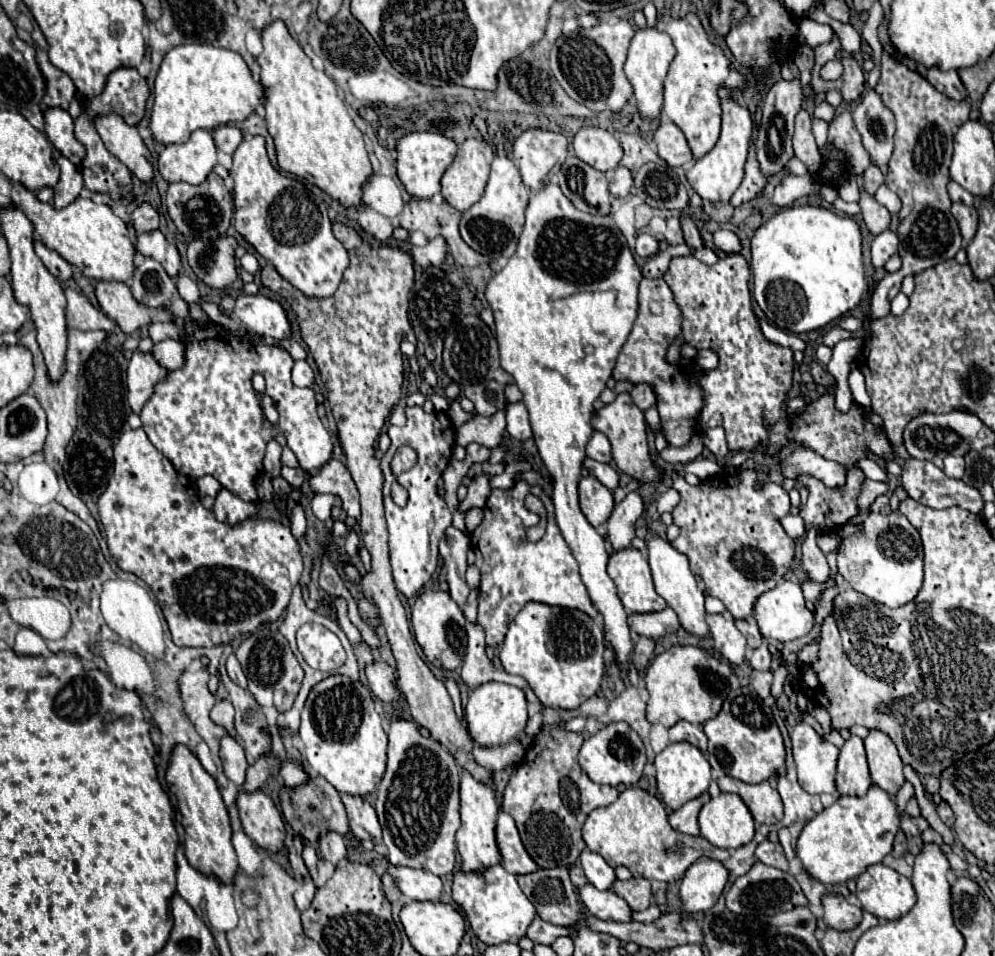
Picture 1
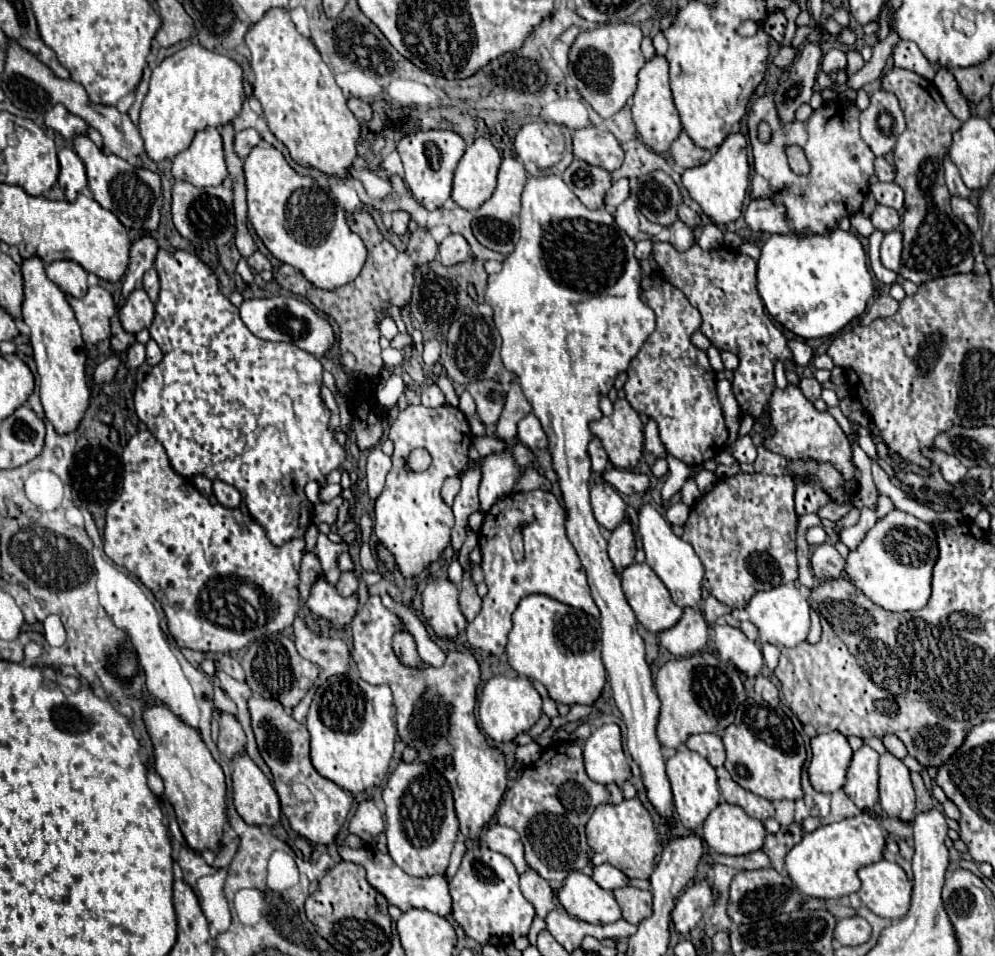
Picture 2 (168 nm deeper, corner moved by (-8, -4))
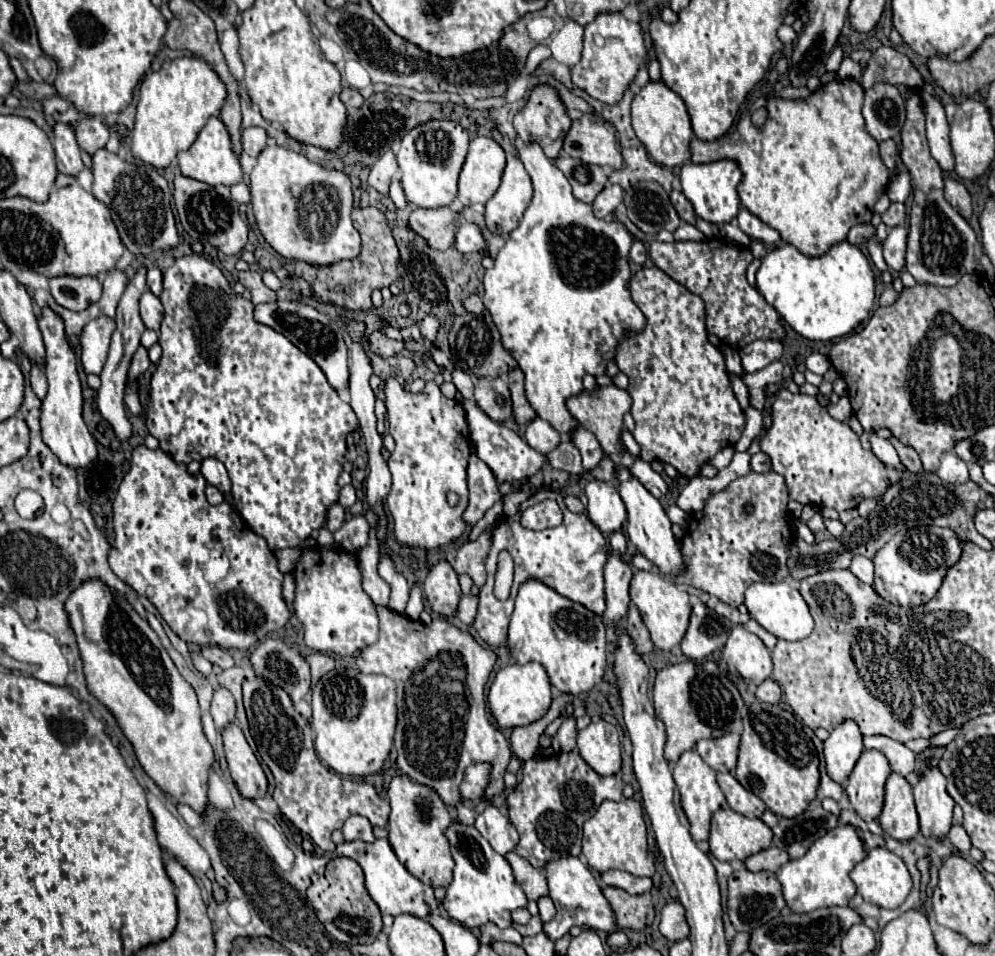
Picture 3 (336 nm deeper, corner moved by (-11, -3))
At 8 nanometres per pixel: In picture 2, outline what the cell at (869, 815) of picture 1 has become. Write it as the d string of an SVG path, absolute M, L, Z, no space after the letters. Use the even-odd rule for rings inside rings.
M863 812L805 834L803 840L787 854L785 870L803 896L821 900L849 896L861 888L857 870L881 860L885 840L887 832L881 826L881 818L873 818L869 812Z

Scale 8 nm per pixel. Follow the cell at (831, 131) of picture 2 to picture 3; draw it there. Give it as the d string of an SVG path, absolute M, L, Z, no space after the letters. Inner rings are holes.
M834 79L820 85L808 101L786 101L772 93L758 97L746 113L742 113L738 127L716 141L700 141L692 137L690 141L690 161L692 163L712 163L718 159L734 159L740 163L744 173L740 185L742 205L760 217L764 223L780 231L782 239L804 255L818 257L826 253L834 243L846 239L848 231L856 223L868 223L872 217L872 207L878 195L888 187L894 173L884 167L878 155L878 143L866 135L862 123L862 103L864 89L854 79ZM758 107L768 109L768 119L764 127L754 127L750 123L750 113Z

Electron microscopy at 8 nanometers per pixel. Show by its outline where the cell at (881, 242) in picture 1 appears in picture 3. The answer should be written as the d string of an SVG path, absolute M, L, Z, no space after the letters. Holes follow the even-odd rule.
M894 227L890 229L888 239L884 241L884 259L892 271L900 271L904 267L906 235L908 231L904 227Z

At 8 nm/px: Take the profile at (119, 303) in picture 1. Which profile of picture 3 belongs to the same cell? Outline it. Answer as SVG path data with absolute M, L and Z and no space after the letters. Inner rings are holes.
M146 291L146 293L140 297L140 317L142 317L146 329L158 331L160 321L162 321L162 317L164 317L164 307L162 307L160 299L158 299L156 295L152 295L150 291Z

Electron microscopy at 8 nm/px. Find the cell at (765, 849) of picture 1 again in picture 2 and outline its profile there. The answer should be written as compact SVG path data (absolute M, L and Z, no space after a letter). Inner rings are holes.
M793 822L789 826L781 826L781 830L777 834L767 834L765 844L763 844L763 852L771 858L771 866L777 872L783 872L787 852L795 844L799 844L803 834L805 834L805 830L803 830L801 822Z

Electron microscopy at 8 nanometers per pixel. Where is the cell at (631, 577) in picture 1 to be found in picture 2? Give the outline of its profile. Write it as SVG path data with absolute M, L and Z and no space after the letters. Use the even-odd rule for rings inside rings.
M643 562L643 564L631 564L629 568L623 570L623 576L621 576L621 584L623 584L623 592L625 592L625 598L629 602L629 606L633 608L637 620L651 632L651 634L661 634L669 628L673 628L681 614L683 614L683 608L679 608L673 600L671 600L671 594L667 590L667 586L659 580L659 576Z

